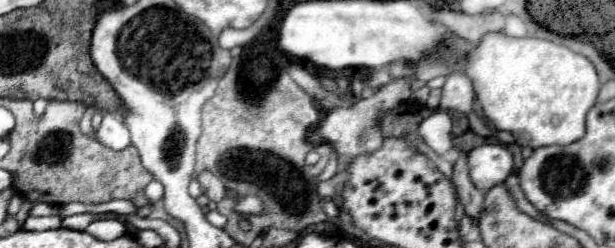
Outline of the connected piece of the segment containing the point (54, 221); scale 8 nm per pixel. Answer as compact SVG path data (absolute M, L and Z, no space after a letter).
M29 216L25 222L27 230L53 230L61 226L61 218L59 216L45 216L45 218L33 218Z

